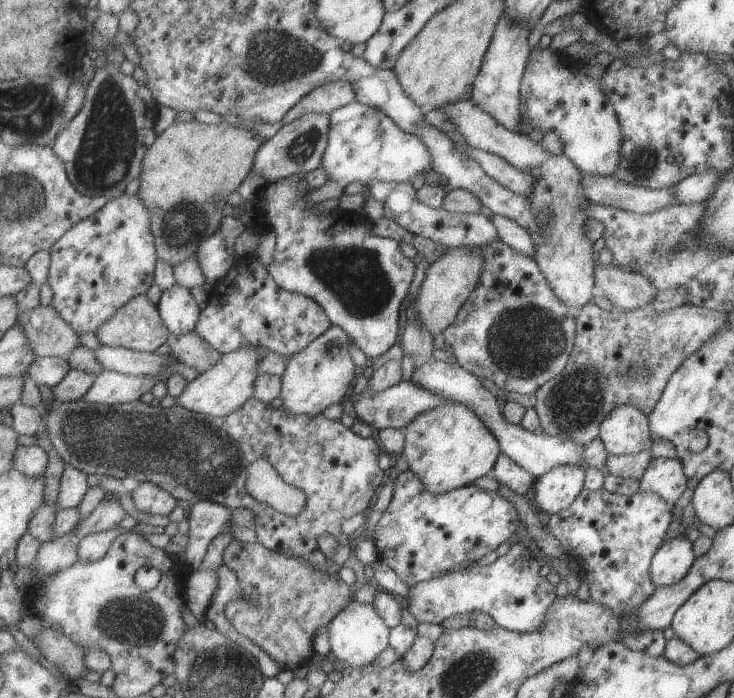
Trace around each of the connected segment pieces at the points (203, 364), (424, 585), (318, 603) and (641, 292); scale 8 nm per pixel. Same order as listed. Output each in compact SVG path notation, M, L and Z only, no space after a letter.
M195 331L184 335L170 333L166 348L171 349L186 368L197 369L200 373L213 368L223 355Z
M515 543L506 555L498 557L490 565L471 565L464 571L450 572L409 587L406 606L419 623L429 622L442 625L447 618L451 618L453 615L481 611L491 614L496 623L503 628L510 631L532 633L544 626L546 614L557 597L557 588L541 576L541 562L535 560L533 554L523 544Z
M233 541L224 550L224 564L238 574L242 582L244 596L230 602L226 608L227 618L234 623L241 634L247 635L273 658L276 658L285 669L294 669L309 665L311 658L317 652L314 638L320 626L330 622L353 602L354 585L342 582L337 574L329 575L311 566L300 558L288 557L280 552L267 548L264 544L247 544L243 541Z
M596 260L593 268L596 294L602 294L613 309L631 310L647 308L654 300L658 288L635 271L627 271L615 264L600 266Z

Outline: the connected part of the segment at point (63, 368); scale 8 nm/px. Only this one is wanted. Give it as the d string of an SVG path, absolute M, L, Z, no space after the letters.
M35 357L27 373L37 385L50 387L63 382L72 369L69 359L65 357Z

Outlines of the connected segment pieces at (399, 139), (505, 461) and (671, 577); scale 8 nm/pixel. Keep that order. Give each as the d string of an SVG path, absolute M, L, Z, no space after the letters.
M355 100L330 115L329 146L321 166L328 179L344 187L351 182L365 186L373 179L410 183L411 178L434 170L434 156L424 140L404 131L383 110Z
M503 452L499 455L491 475L500 484L505 485L520 495L527 494L537 479L508 454Z
M685 535L665 538L664 543L655 551L655 554L651 557L651 562L648 568L648 577L655 587L669 586L679 582L680 578L683 578L691 563L696 559L693 556L691 543L687 541Z

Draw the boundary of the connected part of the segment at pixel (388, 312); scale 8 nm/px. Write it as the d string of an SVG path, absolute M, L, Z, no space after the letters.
M299 174L268 183L261 194L261 212L265 212L265 222L275 228L277 238L273 260L269 265L270 273L281 288L315 299L326 310L333 324L344 328L367 356L383 356L399 342L399 314L415 280L415 262L403 252L401 242L375 236L371 232L373 220L366 215L338 210L315 212L316 203L306 198L310 192L311 187L305 176Z

